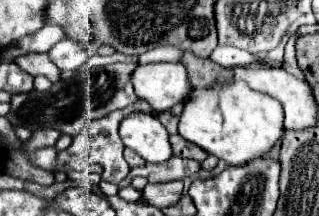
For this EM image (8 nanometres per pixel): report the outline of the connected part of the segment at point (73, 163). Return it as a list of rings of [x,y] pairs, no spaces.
[[[138,99],[138,103],[132,103],[132,105],[128,105],[128,107],[124,107],[124,109],[118,109],[118,111],[112,111],[108,117],[102,117],[102,119],[94,119],[92,123],[88,123],[76,137],[74,137],[74,141],[72,141],[72,145],[68,147],[68,149],[64,149],[64,151],[60,151],[58,153],[58,159],[56,159],[56,169],[54,171],[64,171],[64,173],[68,173],[68,171],[84,171],[88,165],[92,165],[92,163],[100,163],[104,169],[106,169],[106,181],[110,181],[110,183],[120,183],[126,175],[128,175],[128,171],[130,171],[130,165],[126,163],[126,159],[124,159],[124,143],[122,143],[122,139],[120,139],[120,135],[118,135],[118,125],[120,125],[120,121],[126,117],[126,115],[132,115],[132,113],[136,113],[136,111],[142,111],[142,113],[152,113],[152,107],[146,103],[146,99]]]

